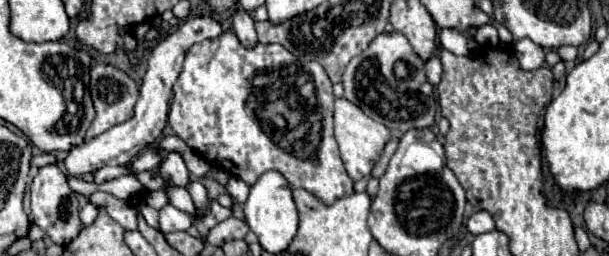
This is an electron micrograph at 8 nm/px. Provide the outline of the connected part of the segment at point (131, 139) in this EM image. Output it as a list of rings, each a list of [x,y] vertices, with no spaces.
[[[194,17],[194,19],[186,19],[172,35],[168,35],[162,43],[158,43],[152,49],[152,55],[148,59],[148,71],[146,71],[144,83],[140,87],[140,99],[134,107],[134,117],[108,129],[106,133],[94,137],[92,141],[88,141],[84,145],[74,147],[64,161],[70,175],[80,177],[80,175],[96,171],[104,165],[128,165],[148,143],[154,143],[164,131],[164,125],[168,119],[168,105],[172,99],[172,85],[176,83],[176,79],[180,75],[186,51],[194,43],[200,43],[200,41],[212,39],[212,37],[220,37],[220,35],[222,35],[222,27],[212,17]]]

